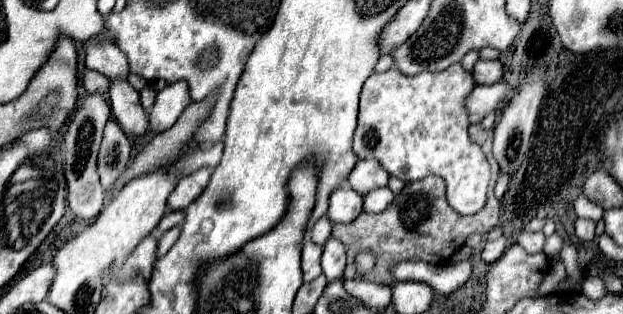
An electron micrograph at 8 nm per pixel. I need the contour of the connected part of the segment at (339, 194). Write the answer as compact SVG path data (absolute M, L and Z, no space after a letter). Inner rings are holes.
M342 184L342 188L332 190L328 218L330 222L352 222L362 212L362 196L354 192L350 186Z

